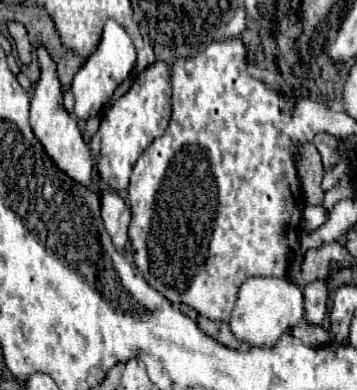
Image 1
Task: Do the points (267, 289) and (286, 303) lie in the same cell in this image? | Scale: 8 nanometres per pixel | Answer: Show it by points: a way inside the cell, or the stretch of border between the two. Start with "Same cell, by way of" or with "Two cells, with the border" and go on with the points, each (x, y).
Same cell, by way of (273, 298)

